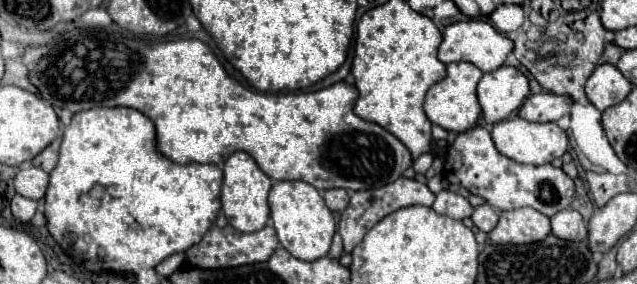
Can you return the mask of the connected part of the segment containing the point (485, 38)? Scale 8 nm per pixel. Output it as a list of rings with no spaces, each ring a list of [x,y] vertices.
[[[465,20],[465,22],[449,24],[445,28],[443,42],[439,46],[439,60],[445,62],[445,64],[473,62],[483,72],[493,72],[505,62],[505,58],[511,50],[513,50],[513,42],[507,36],[503,36],[499,30],[495,30],[489,22],[485,22],[485,20]]]

